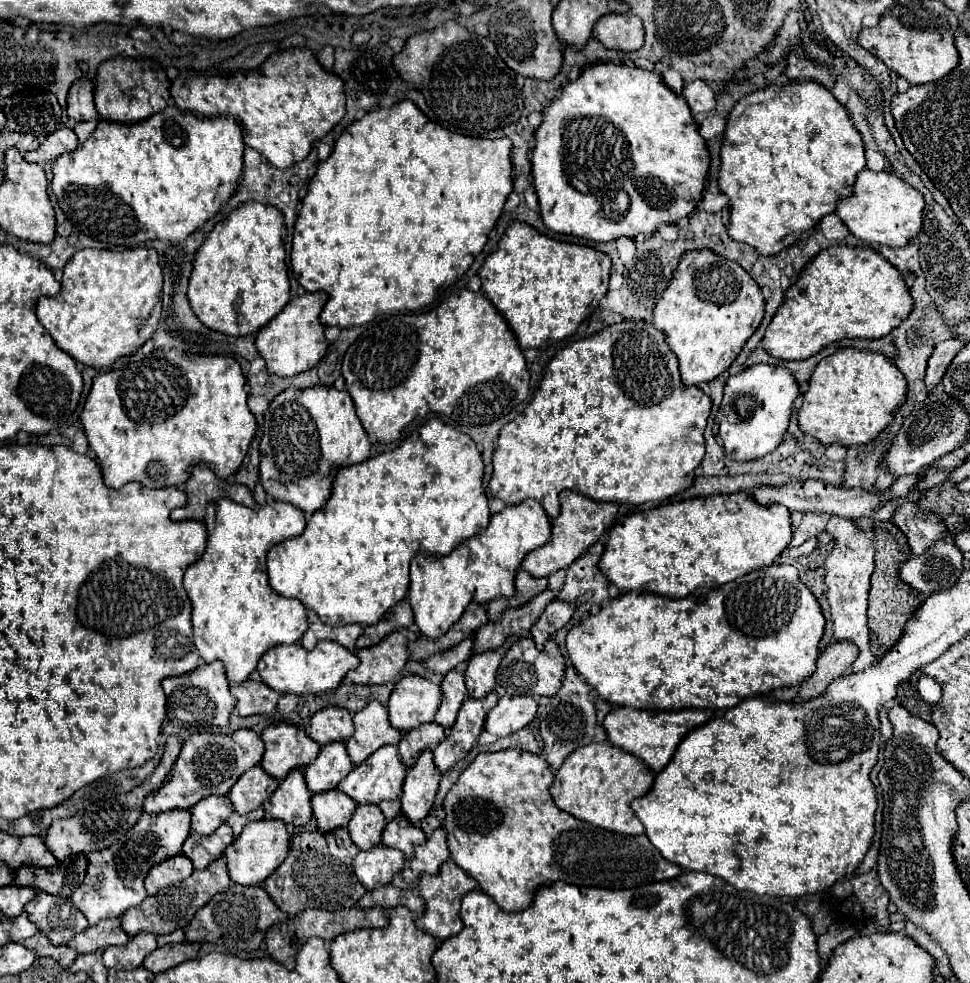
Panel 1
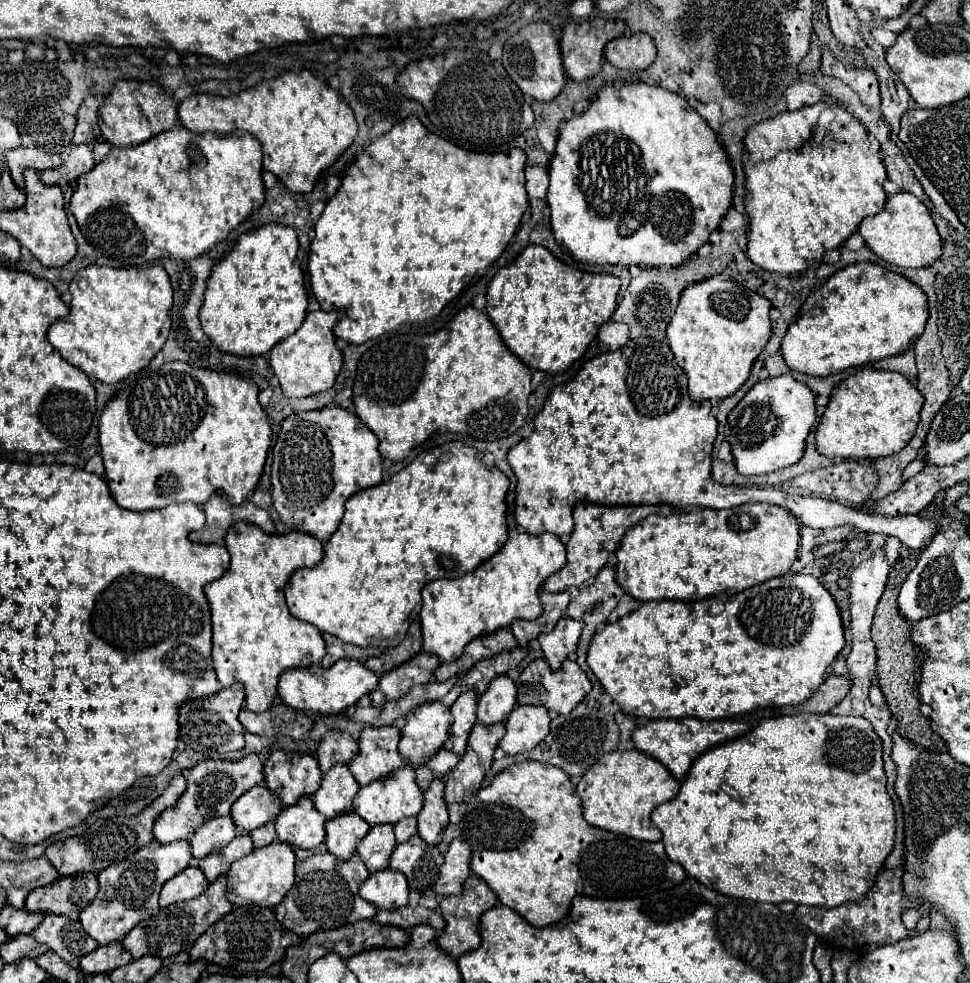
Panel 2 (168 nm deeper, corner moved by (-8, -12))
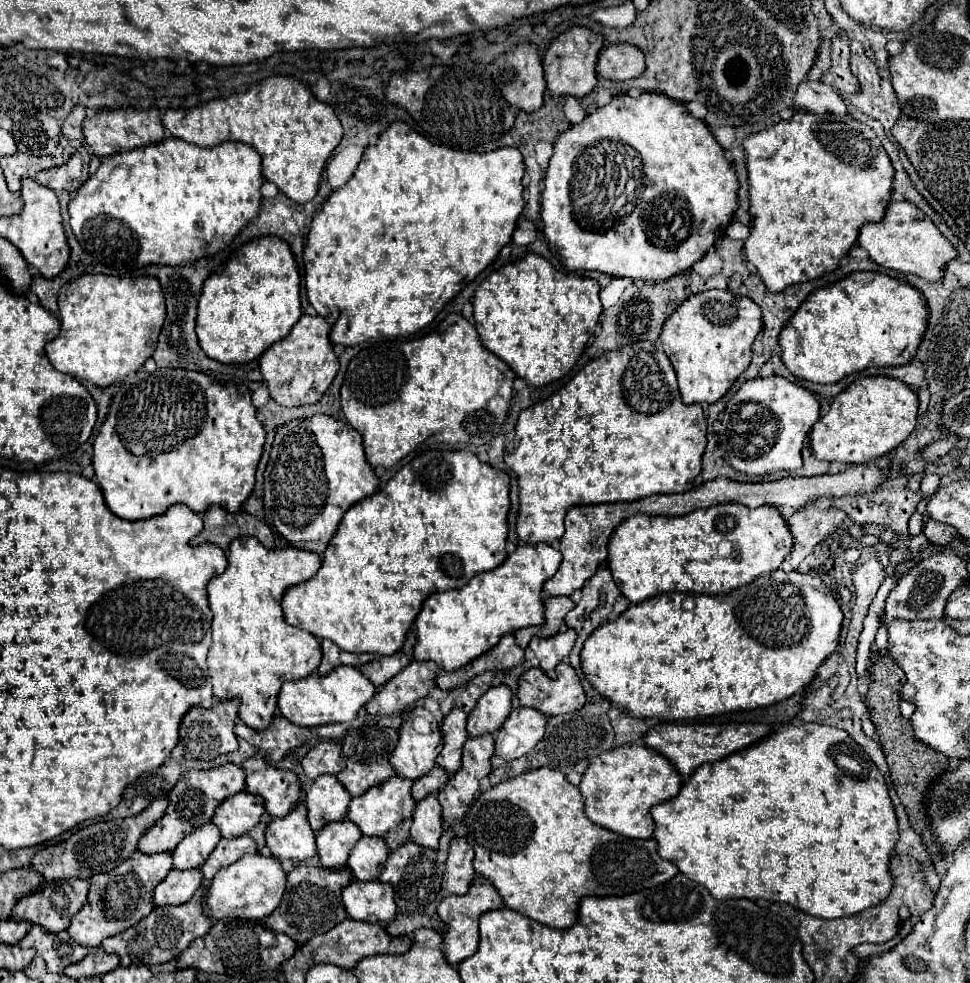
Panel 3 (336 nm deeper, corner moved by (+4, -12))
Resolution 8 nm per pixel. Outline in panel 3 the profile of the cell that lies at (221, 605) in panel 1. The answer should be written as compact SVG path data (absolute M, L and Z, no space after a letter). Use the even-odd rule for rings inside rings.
M237 538L229 548L229 566L209 582L209 606L213 610L213 644L207 656L213 694L217 700L239 698L239 718L253 730L269 728L277 710L277 696L285 682L311 676L321 664L319 640L289 626L281 600L299 582L319 572L321 556L309 550L267 550L255 538Z

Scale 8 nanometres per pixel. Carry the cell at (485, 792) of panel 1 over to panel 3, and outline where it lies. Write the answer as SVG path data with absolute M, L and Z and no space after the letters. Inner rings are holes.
M537 768L537 770L529 770L525 774L519 774L517 778L511 778L511 780L505 780L505 782L499 782L497 786L493 786L491 790L487 792L481 792L475 802L471 804L467 816L465 816L465 826L467 826L467 840L469 844L473 846L475 850L475 870L477 874L483 874L487 880L493 882L493 886L499 890L503 902L507 908L511 910L517 910L525 916L529 916L531 920L537 920L545 926L551 926L551 928L567 928L571 924L575 924L577 916L579 916L579 900L585 898L585 896L607 896L607 894L629 894L629 874L627 874L627 866L631 868L633 872L633 892L639 892L639 890L645 890L645 888L653 888L653 886L659 886L667 880L671 880L679 870L675 864L663 860L659 854L657 854L657 842L655 838L649 838L649 840L629 840L629 838L623 838L623 846L621 846L621 856L617 850L607 850L603 848L603 844L611 844L611 840L619 840L619 834L611 834L609 830L593 824L587 816L585 816L585 800L579 792L577 786L569 784L569 780L565 778L563 772L559 770L551 770L551 768Z

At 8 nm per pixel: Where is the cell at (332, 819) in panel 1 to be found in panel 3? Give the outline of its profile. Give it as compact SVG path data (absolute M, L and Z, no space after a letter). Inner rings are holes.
M341 820L335 824L327 824L317 834L317 852L323 868L339 868L347 864L347 856L351 848L361 838L359 828L349 820Z

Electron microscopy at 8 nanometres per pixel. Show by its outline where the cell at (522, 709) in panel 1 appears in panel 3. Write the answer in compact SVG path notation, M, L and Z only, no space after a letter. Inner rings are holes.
M515 708L507 718L507 724L503 724L503 728L495 732L495 754L511 762L533 750L543 736L545 736L545 716L535 708Z

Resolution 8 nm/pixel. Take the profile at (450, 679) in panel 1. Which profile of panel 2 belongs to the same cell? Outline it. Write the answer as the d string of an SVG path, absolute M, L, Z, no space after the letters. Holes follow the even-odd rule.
M473 690L463 692L451 706L453 726L451 726L451 736L445 744L445 748L449 748L451 752L455 752L459 756L465 752L469 732L471 732L473 724L477 722L475 710L477 710L477 694Z

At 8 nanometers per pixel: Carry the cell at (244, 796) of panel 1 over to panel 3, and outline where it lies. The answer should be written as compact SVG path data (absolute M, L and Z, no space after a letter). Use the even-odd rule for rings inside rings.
M237 792L219 804L213 824L219 828L223 838L237 838L247 834L263 818L265 808L259 796L249 792Z

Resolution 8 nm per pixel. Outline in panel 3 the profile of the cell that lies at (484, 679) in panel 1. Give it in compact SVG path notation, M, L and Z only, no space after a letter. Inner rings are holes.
M493 686L487 694L481 696L477 708L469 714L467 732L471 736L483 736L497 732L507 716L511 714L511 698L513 692L507 686Z

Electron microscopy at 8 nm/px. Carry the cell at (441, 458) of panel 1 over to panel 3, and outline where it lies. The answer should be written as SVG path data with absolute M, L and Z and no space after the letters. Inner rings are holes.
M427 450L425 454L421 454L419 458L415 458L413 462L405 464L389 482L383 490L379 490L375 496L371 498L363 498L361 502L353 504L341 524L337 534L331 538L327 552L323 554L323 566L321 570L315 574L315 578L311 578L309 582L297 584L291 590L285 592L283 598L283 612L285 612L285 620L295 626L295 628L303 628L307 632L311 632L315 638L325 638L335 642L341 650L345 652L353 652L353 654L379 654L379 656L391 656L395 654L399 648L403 648L403 640L413 624L413 620L417 618L417 614L421 612L421 606L425 602L427 596L441 592L441 590L457 590L463 588L475 574L485 572L485 570L495 570L499 564L503 564L503 560L507 558L507 550L505 550L505 542L507 542L507 532L509 532L509 524L507 524L507 516L511 510L511 500L509 500L509 474L505 470L497 470L489 464L479 462L479 458L473 452L441 452L441 450Z

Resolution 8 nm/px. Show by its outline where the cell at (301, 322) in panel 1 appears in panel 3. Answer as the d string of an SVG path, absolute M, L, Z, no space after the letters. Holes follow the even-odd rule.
M303 314L301 320L293 326L287 338L275 342L259 360L263 380L271 392L271 398L281 406L303 406L315 404L323 398L325 390L331 386L337 376L339 362L329 340L331 324L321 316Z

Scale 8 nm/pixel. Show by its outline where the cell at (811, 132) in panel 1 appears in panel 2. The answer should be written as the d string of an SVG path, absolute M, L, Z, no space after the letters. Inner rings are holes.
M817 102L793 112L781 112L747 130L745 136L745 210L749 214L747 258L769 272L801 274L813 262L821 262L823 252L839 248L867 216L879 214L885 204L885 166L871 150L865 126L839 104Z

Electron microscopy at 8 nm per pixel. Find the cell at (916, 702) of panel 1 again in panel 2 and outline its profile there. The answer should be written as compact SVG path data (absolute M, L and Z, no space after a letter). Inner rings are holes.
M907 554L901 556L895 566L889 572L887 578L887 588L877 604L877 612L873 618L873 642L877 646L877 680L879 680L879 688L885 694L885 700L889 704L889 710L893 714L893 718L897 718L897 730L911 738L915 744L927 748L927 750L935 750L935 752L947 752L947 746L943 744L943 738L939 734L935 734L931 730L931 722L929 718L925 718L919 710L921 706L921 698L919 698L919 682L921 682L921 668L923 668L923 660L927 658L927 654L917 648L911 640L911 628L913 624L901 616L899 608L897 608L897 594L899 588L903 584L903 580L907 578L907 574L915 568L917 558L915 554Z

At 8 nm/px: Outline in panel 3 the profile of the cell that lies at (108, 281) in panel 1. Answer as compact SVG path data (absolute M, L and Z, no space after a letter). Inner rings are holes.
M83 274L67 282L59 290L59 322L61 334L47 344L49 362L65 374L107 388L119 378L137 372L147 358L153 356L157 336L165 322L165 298L159 288L159 280L153 276L105 276L105 274Z

